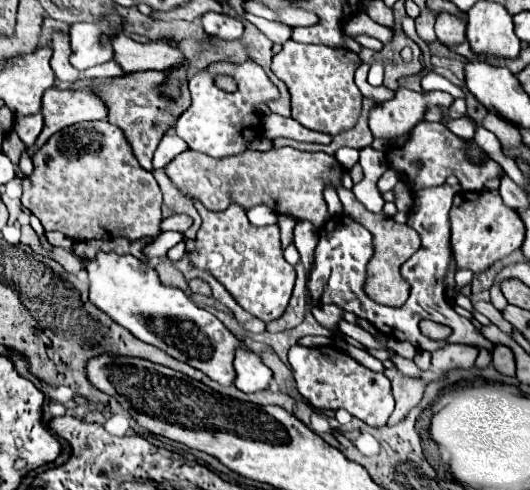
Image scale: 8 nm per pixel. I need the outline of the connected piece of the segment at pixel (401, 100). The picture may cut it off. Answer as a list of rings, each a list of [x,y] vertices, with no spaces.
[[[397,89],[393,99],[377,103],[369,111],[369,129],[373,137],[381,139],[395,139],[409,133],[421,119],[427,105],[441,105],[449,107],[453,97],[443,91],[431,93],[417,93],[411,89]]]

